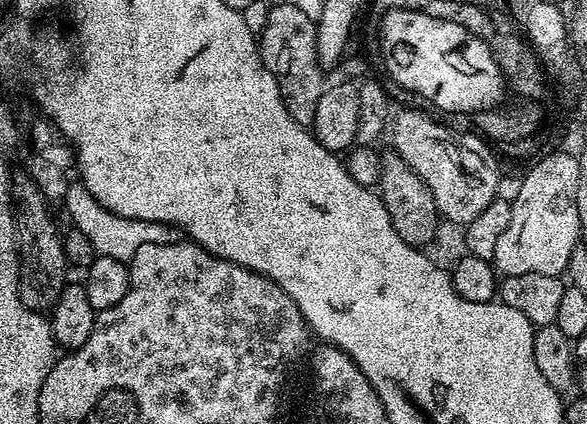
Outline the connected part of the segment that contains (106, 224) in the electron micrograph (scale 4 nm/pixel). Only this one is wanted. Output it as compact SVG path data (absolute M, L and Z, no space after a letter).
M72 184L67 188L63 197L65 210L72 223L70 225L84 234L91 241L96 255L117 258L123 263L129 262L141 248L149 244L171 244L174 243L174 229L168 224L146 223L144 220L121 218L107 208L102 207L86 187L82 184Z

